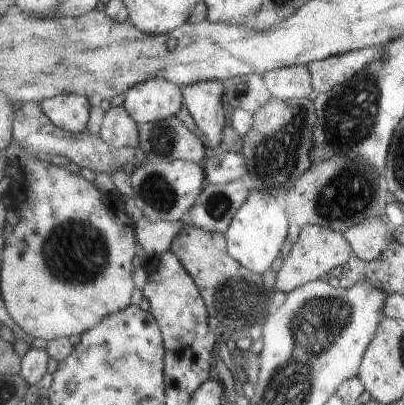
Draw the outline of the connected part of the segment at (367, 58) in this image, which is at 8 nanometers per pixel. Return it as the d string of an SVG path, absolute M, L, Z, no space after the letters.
M375 46L311 63L310 70L315 92L329 93L335 87L351 81L379 57L383 57L383 49Z

